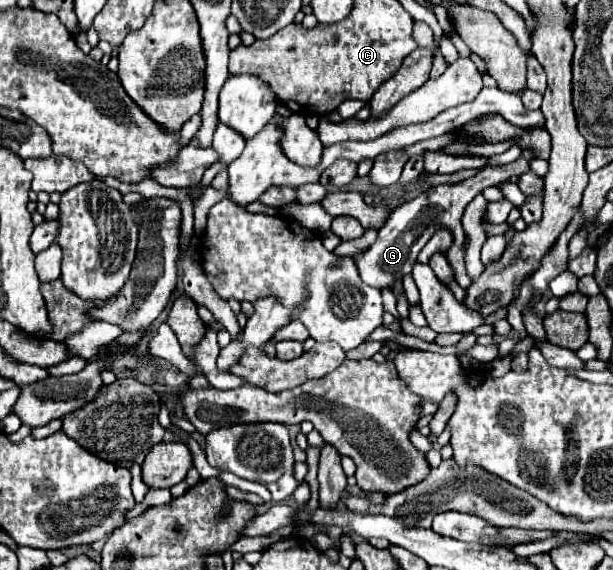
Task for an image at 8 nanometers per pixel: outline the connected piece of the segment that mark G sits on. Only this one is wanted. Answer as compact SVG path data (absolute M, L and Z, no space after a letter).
M525 147L521 149L521 157L509 165L503 167L485 167L481 173L477 173L471 179L465 179L461 183L453 183L453 185L437 185L427 189L425 193L417 195L415 199L399 205L397 209L393 209L393 213L389 215L389 219L385 221L385 225L379 229L379 237L377 241L363 251L361 255L355 257L355 263L359 267L359 275L363 279L363 283L383 289L383 287L391 287L397 279L401 281L403 275L407 275L413 267L413 263L417 261L419 251L423 249L423 245L441 229L449 229L454 235L454 242L447 252L446 258L452 267L457 283L467 289L472 280L469 278L464 262L463 251L463 227L461 227L461 217L465 207L473 201L475 195L479 195L485 187L491 187L499 181L507 181L511 175L523 175L531 169L531 161L535 159L535 151Z

